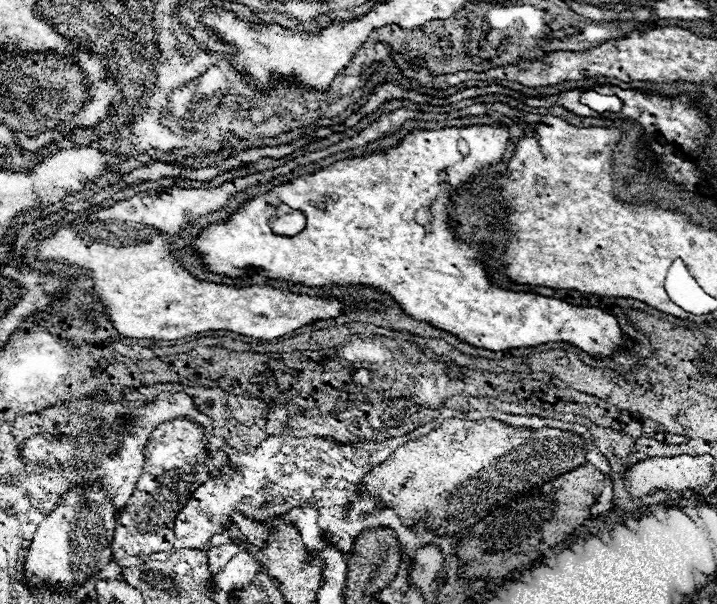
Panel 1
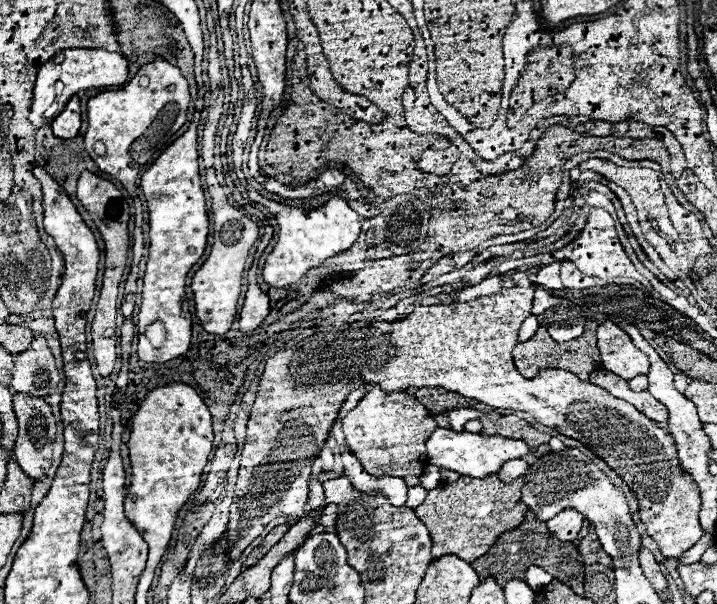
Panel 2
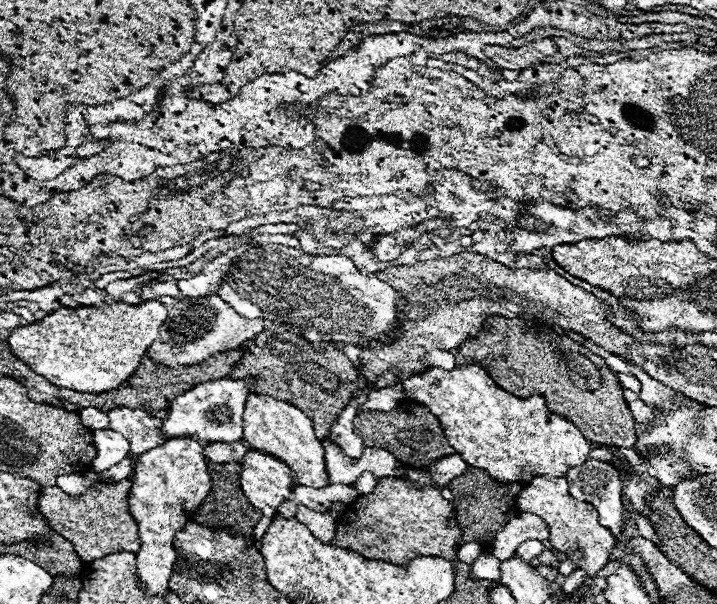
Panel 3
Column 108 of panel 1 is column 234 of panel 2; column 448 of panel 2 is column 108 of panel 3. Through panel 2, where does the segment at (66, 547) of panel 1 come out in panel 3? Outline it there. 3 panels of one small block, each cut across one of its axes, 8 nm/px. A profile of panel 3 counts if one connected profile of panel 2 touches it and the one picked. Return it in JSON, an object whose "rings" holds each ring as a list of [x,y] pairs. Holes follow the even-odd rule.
{"rings":[[[146,300],[142,304],[112,302],[102,306],[76,306],[76,308],[60,306],[48,316],[44,316],[42,320],[36,320],[36,322],[30,322],[28,326],[12,330],[8,342],[10,342],[12,354],[18,360],[22,360],[26,366],[30,366],[36,374],[44,376],[54,386],[76,390],[76,392],[100,394],[100,392],[118,388],[136,372],[148,346],[158,338],[160,326],[166,318],[168,318],[168,312],[164,304],[160,304],[158,300]]]}

